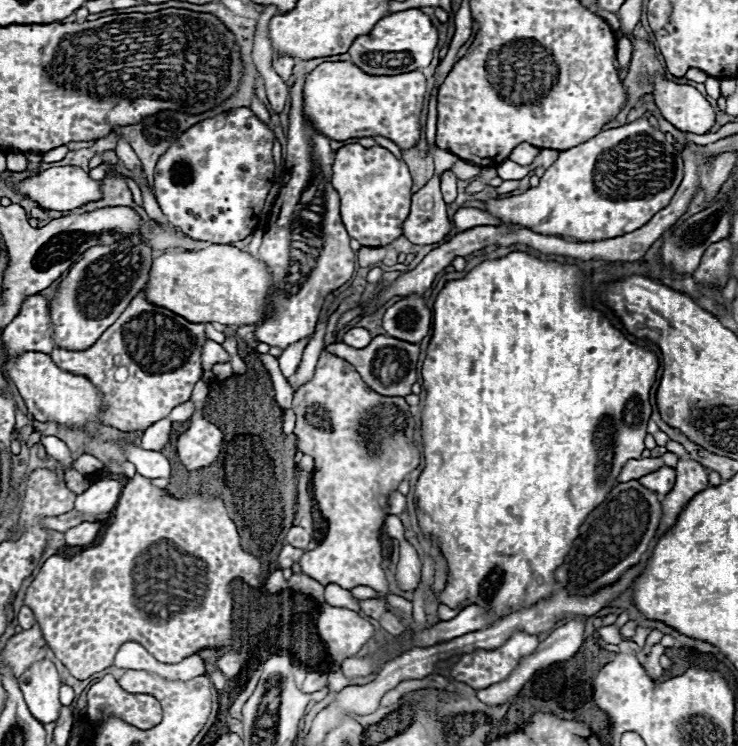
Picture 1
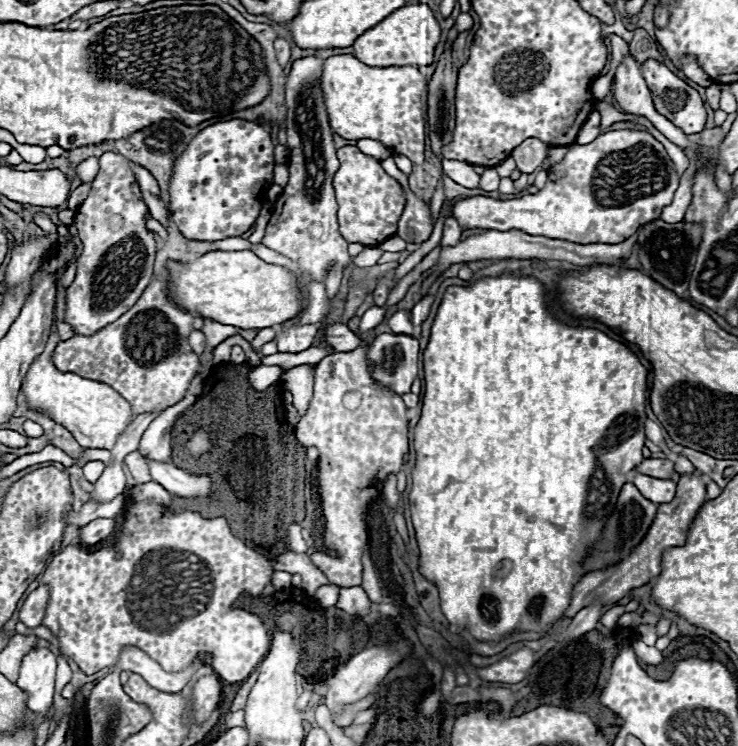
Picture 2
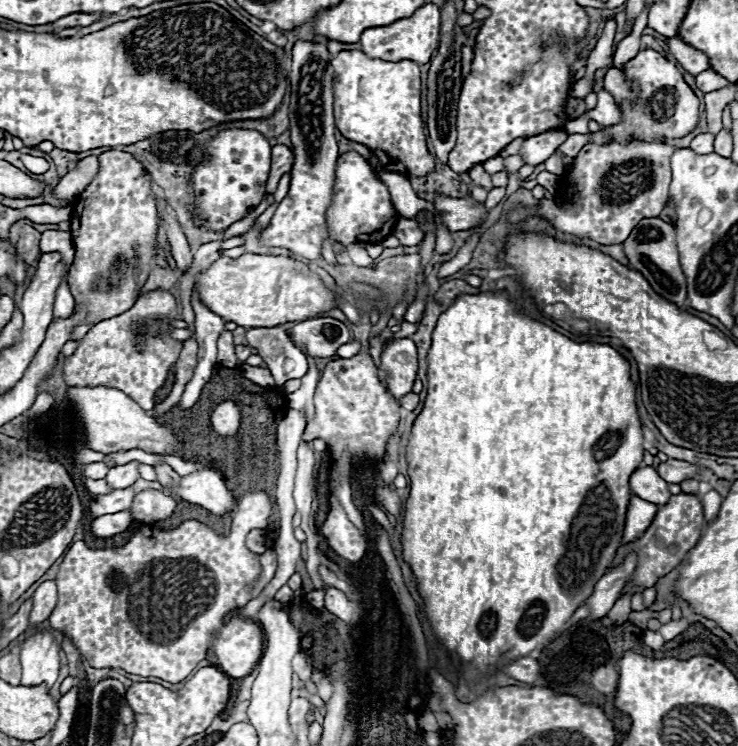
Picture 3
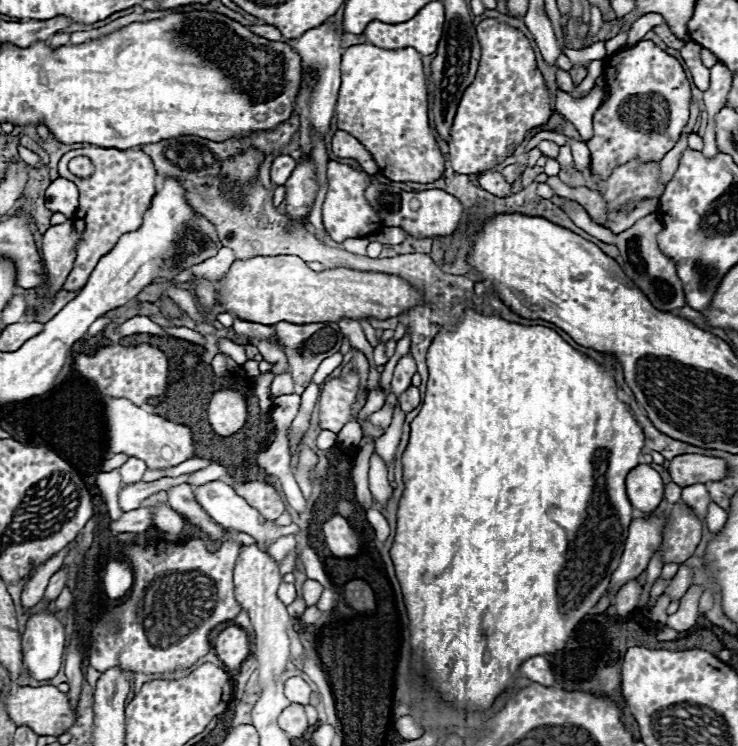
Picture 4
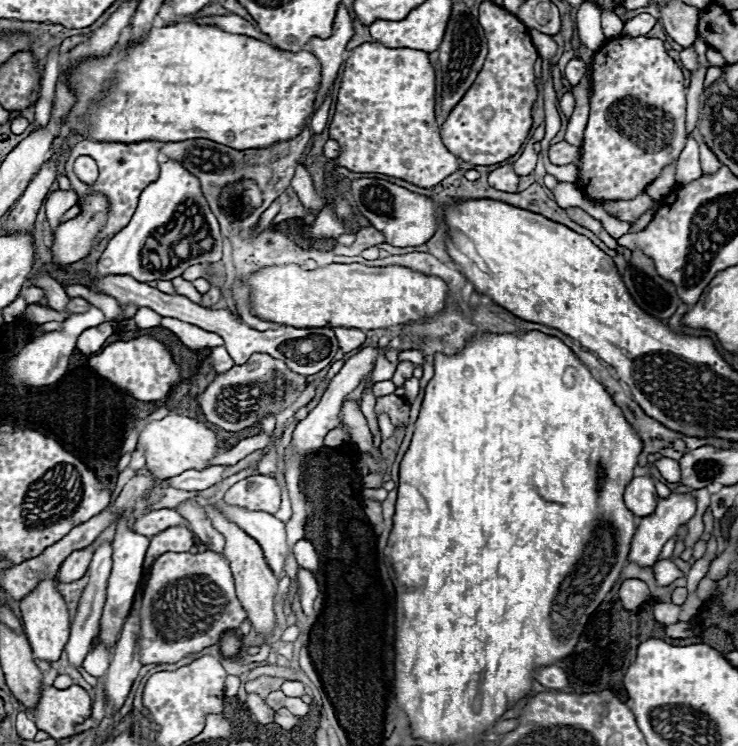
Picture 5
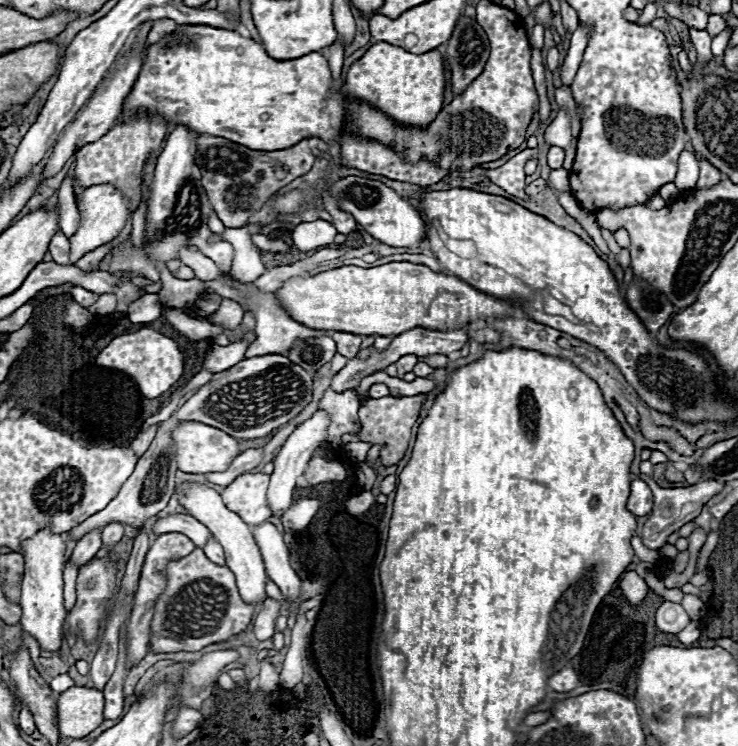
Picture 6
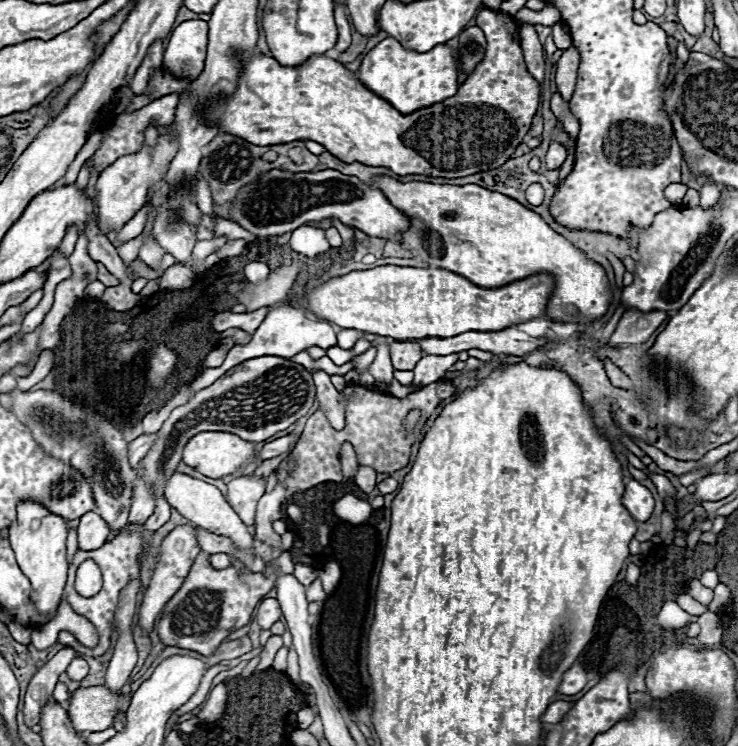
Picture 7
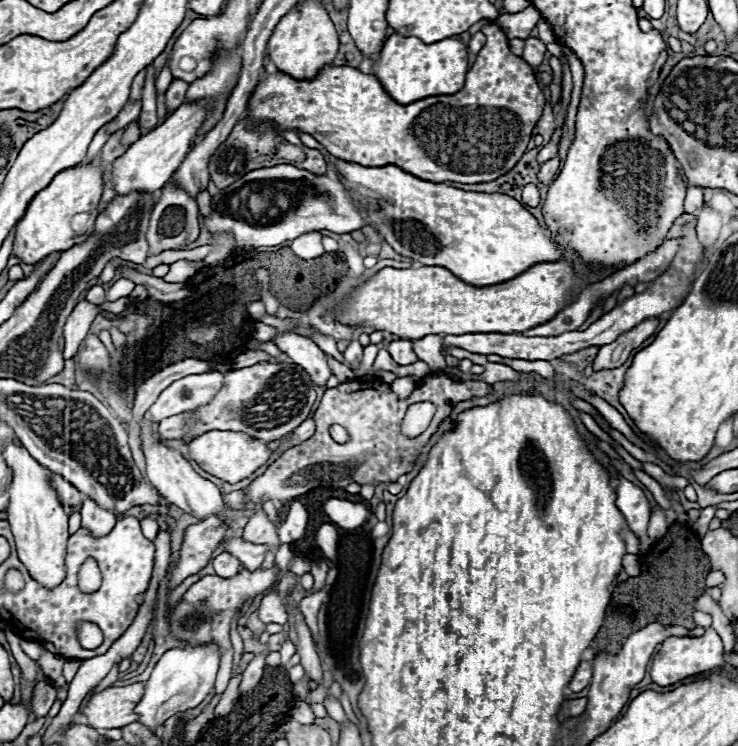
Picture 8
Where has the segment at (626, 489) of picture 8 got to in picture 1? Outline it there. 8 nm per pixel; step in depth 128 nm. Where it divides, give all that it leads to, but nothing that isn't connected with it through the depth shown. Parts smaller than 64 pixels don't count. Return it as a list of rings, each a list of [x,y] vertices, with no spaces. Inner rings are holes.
[[[662,466],[662,468],[658,468],[658,470],[640,478],[640,482],[646,488],[652,488],[660,496],[664,496],[672,490],[672,480],[674,480],[674,468],[670,468],[670,466]]]

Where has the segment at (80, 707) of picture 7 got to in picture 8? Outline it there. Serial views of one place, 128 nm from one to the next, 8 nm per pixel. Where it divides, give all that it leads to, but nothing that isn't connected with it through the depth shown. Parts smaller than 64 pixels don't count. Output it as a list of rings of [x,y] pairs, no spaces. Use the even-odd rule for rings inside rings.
[[[136,682],[130,686],[110,686],[102,692],[90,696],[82,714],[88,718],[90,728],[122,728],[126,724],[136,722],[136,714],[132,708],[140,702],[144,694],[144,682]]]

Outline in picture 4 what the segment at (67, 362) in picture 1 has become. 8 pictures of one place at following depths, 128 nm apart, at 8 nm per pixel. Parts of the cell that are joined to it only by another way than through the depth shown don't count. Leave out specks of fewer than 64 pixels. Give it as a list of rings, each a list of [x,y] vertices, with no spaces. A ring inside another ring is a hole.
[[[108,324],[104,336],[110,340],[108,346],[98,346],[92,352],[82,352],[74,358],[76,372],[94,384],[94,388],[104,396],[120,396],[132,400],[136,406],[144,406],[148,398],[160,396],[168,382],[168,356],[150,344],[122,346],[120,344],[120,324]]]

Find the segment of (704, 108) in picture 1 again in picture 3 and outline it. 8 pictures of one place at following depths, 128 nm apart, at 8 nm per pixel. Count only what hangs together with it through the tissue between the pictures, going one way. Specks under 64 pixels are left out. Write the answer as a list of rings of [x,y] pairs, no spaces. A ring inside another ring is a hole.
[[[648,48],[648,50],[638,52],[624,66],[624,72],[626,72],[626,78],[638,80],[640,96],[636,104],[622,106],[622,124],[604,128],[610,132],[612,140],[620,140],[626,144],[628,140],[658,140],[660,136],[682,138],[698,126],[700,102],[696,94],[684,82],[678,68],[672,62],[668,62],[664,56],[660,56],[656,50]]]

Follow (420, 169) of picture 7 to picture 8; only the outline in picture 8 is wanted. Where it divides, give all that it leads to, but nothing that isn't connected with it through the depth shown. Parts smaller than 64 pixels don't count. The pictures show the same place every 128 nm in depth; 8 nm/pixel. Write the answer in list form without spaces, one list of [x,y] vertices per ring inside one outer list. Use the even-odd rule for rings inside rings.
[[[490,22],[482,28],[482,32],[486,34],[486,44],[480,50],[474,66],[468,70],[464,88],[456,94],[432,96],[402,106],[384,92],[384,88],[374,76],[362,74],[360,70],[350,66],[328,64],[310,80],[296,80],[278,70],[274,74],[266,74],[256,84],[248,100],[246,120],[250,128],[274,124],[278,132],[306,132],[316,138],[334,158],[360,166],[394,164],[404,172],[410,172],[416,178],[430,182],[478,184],[496,180],[496,176],[504,176],[504,172],[510,172],[522,158],[526,144],[532,136],[532,128],[536,126],[546,100],[532,68],[520,56],[512,54],[504,30],[496,22]]]

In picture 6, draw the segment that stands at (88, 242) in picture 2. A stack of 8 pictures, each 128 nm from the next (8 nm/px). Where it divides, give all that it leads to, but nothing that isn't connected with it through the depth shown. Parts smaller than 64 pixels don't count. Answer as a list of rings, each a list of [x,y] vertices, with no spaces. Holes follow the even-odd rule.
[[[138,114],[132,120],[116,124],[110,128],[100,140],[86,144],[76,152],[74,180],[76,186],[86,188],[90,184],[112,184],[116,186],[130,202],[130,212],[136,212],[142,200],[142,182],[144,182],[144,166],[150,156],[158,156],[162,152],[162,140],[166,136],[166,124],[160,118]]]

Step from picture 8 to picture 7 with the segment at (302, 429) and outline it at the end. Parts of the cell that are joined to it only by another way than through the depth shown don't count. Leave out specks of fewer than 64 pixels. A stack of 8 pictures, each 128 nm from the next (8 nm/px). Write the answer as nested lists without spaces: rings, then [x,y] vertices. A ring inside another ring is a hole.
[[[288,434],[288,436],[284,436],[284,438],[278,438],[278,440],[274,440],[274,442],[264,444],[264,446],[260,448],[260,452],[256,454],[256,462],[264,462],[264,460],[268,460],[268,458],[274,458],[274,456],[280,456],[280,454],[284,454],[284,452],[290,452],[290,448],[292,448],[292,444],[294,444],[296,440],[298,440],[296,436]]]

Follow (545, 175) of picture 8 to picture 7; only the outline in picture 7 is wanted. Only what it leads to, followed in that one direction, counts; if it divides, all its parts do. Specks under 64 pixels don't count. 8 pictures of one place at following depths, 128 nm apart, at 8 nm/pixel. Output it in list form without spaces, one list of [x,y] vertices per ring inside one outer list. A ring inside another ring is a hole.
[[[570,46],[568,50],[564,50],[562,58],[556,64],[556,84],[558,84],[558,92],[562,94],[564,100],[568,100],[574,92],[578,64],[580,64],[580,54],[578,54],[576,46]],[[552,142],[550,150],[546,153],[546,166],[548,170],[558,170],[564,160],[566,160],[566,148],[562,144]]]

